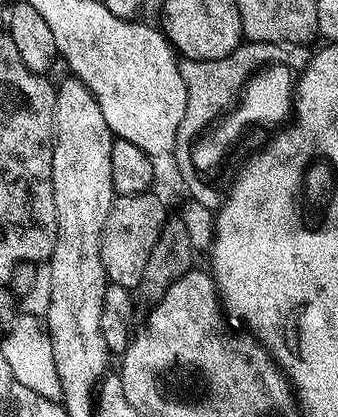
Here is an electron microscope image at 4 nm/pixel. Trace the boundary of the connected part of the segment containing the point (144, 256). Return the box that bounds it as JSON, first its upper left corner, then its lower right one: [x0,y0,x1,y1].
[100,191,170,291]

